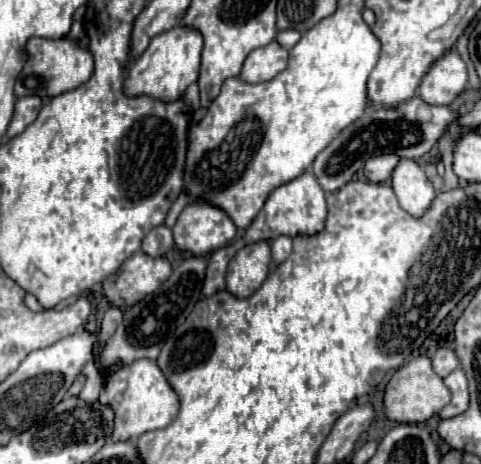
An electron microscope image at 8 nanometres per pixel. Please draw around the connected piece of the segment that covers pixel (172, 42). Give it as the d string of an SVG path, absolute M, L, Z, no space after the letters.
M176 26L154 36L148 48L134 58L126 78L126 94L148 94L158 100L176 100L186 92L186 88L198 80L200 70L200 54L202 54L202 34L190 26Z

